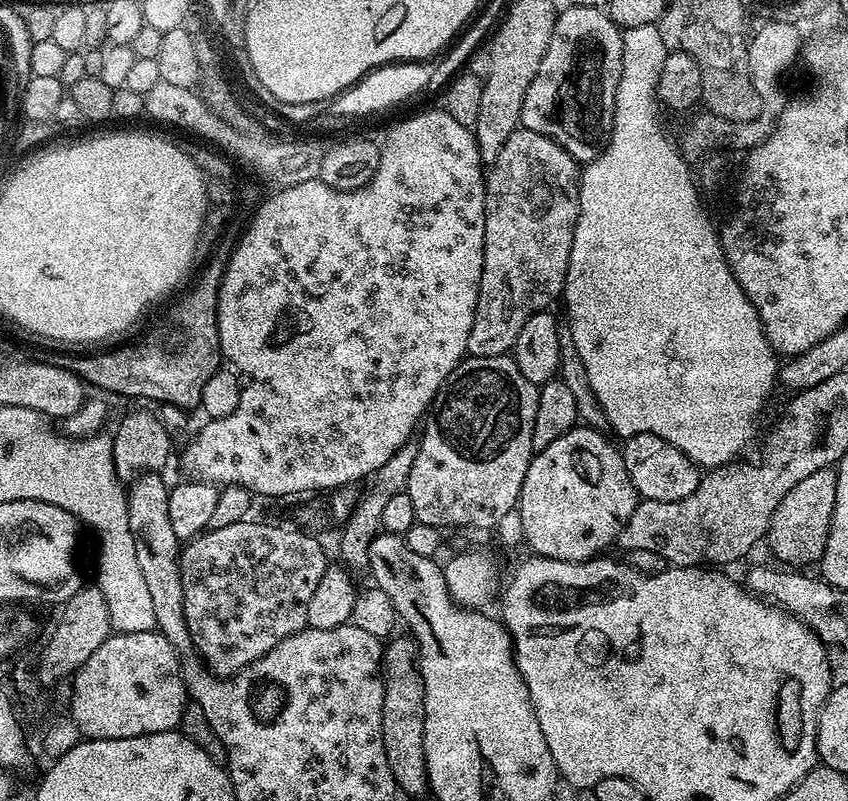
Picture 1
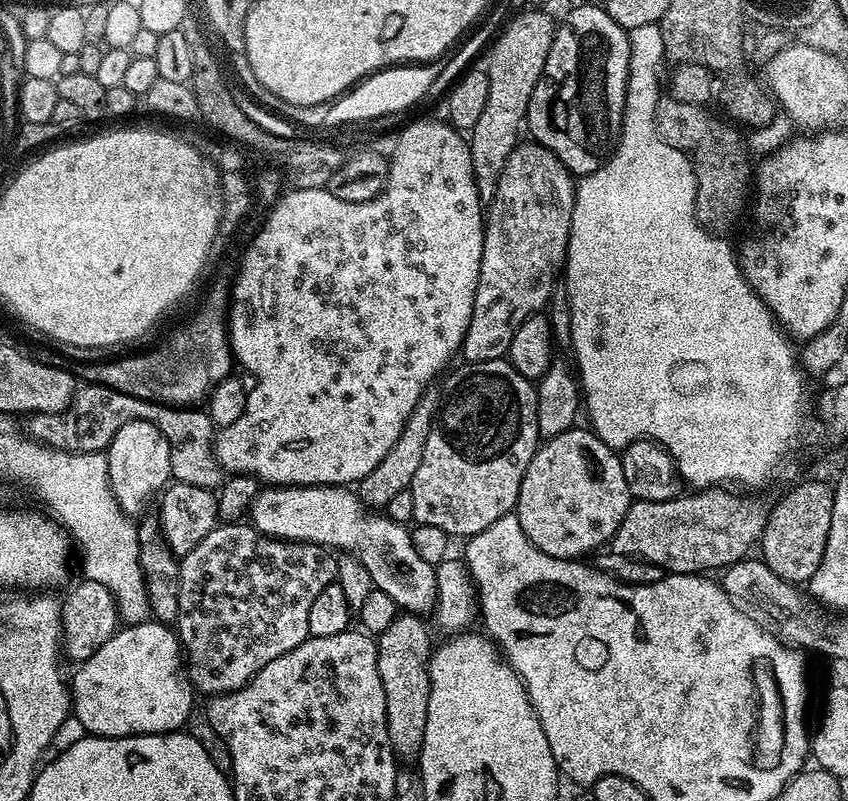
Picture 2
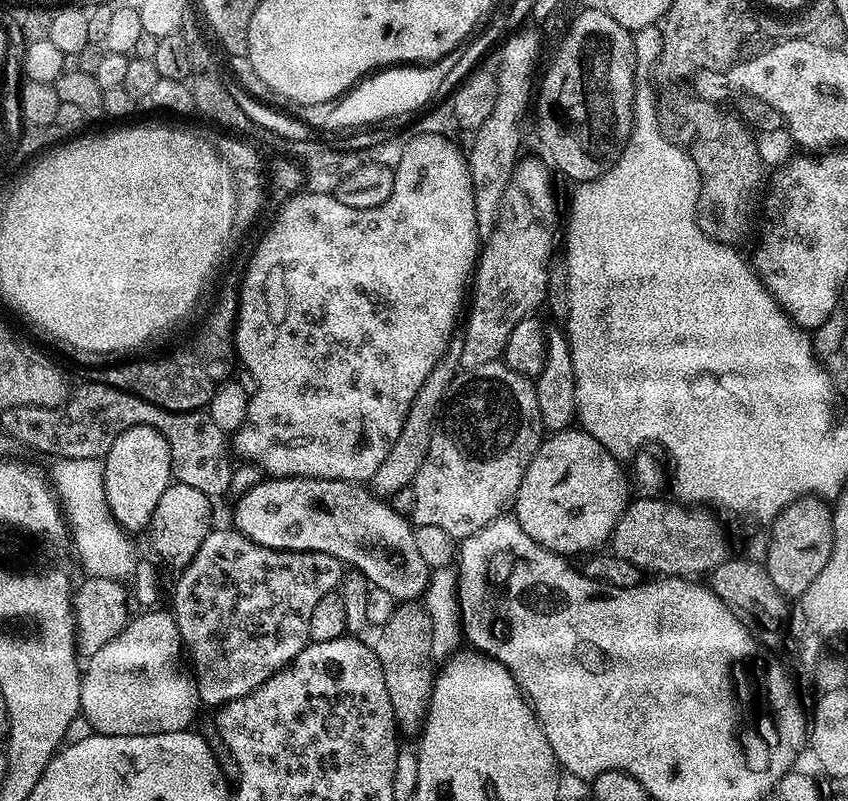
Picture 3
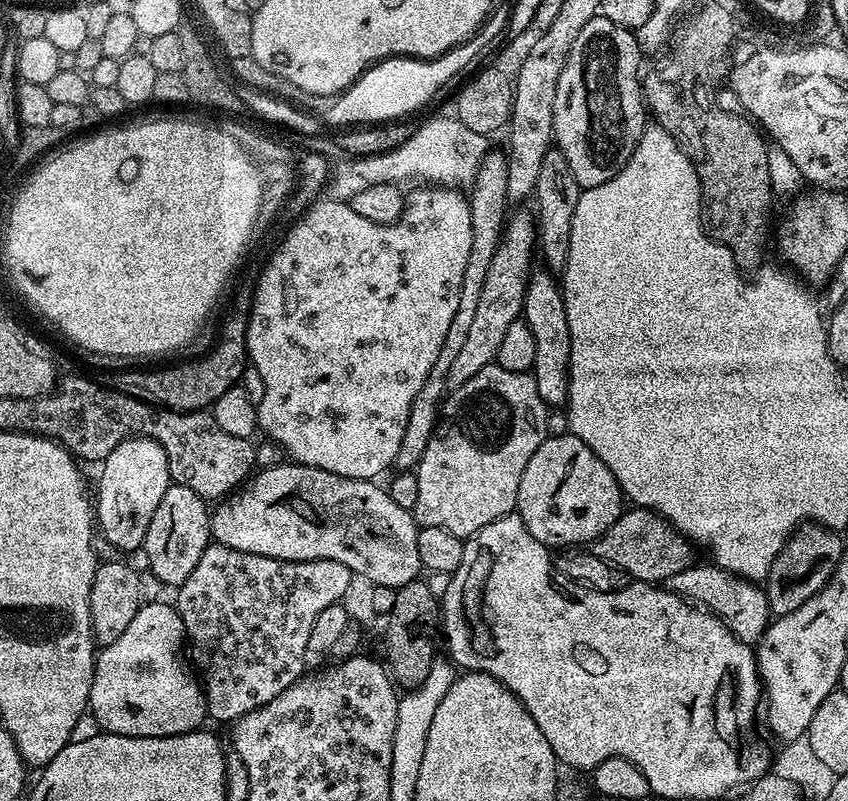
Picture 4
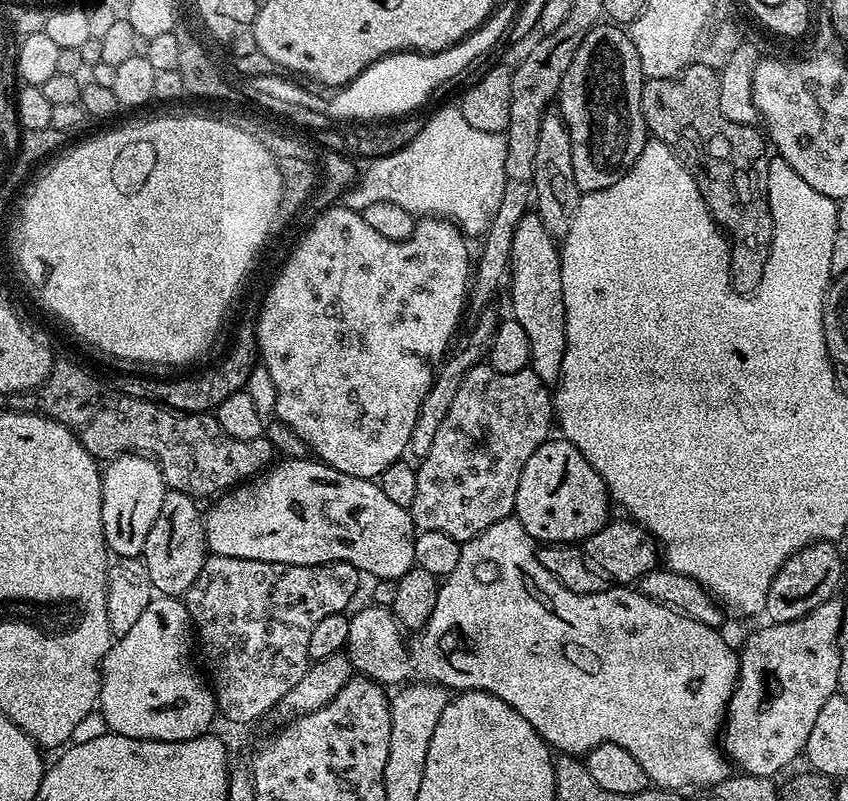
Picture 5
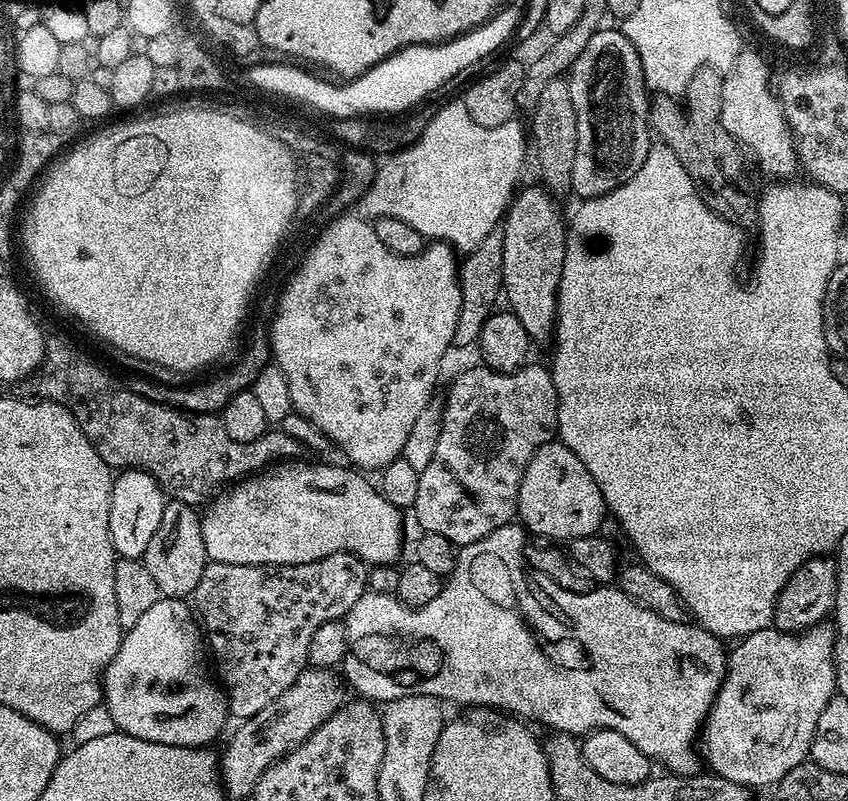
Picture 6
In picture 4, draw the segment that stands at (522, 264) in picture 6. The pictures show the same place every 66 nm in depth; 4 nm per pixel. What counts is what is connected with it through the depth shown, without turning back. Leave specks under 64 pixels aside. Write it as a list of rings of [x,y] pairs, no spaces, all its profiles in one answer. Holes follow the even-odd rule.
[[[536,270],[528,277],[522,319],[534,334],[534,366],[531,375],[536,379],[538,398],[549,409],[568,403],[568,363],[570,362],[570,322],[566,322],[564,293],[557,277],[547,270]]]

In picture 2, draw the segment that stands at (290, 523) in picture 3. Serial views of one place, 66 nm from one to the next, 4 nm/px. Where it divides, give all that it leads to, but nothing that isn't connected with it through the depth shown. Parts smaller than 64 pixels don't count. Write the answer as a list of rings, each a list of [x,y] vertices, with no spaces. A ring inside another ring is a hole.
[[[334,484],[264,486],[250,507],[250,523],[257,533],[294,544],[319,544],[358,557],[370,570],[373,585],[394,598],[397,609],[408,614],[428,614],[436,603],[436,569],[414,550],[411,531],[387,514],[368,514],[351,487]]]

